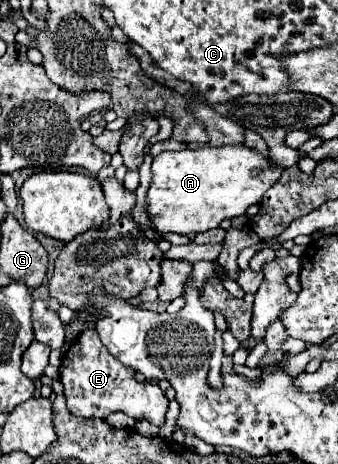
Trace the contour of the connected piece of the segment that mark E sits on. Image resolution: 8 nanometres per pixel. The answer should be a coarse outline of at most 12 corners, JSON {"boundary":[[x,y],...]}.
{"boundary":[[92,329],[66,351],[72,415],[166,423],[160,385],[138,383]]}

